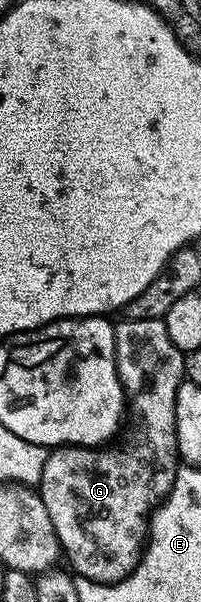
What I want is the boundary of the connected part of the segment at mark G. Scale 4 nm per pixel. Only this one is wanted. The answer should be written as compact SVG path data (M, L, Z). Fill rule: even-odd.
M121 319L121 322L118 320L114 324L113 334L121 390L128 412L133 412L134 419L141 424L141 437L149 448L149 462L146 465L125 465L124 459L117 457L116 451L108 447L98 451L93 447L62 445L49 449L39 486L43 507L47 507L47 515L51 515L64 560L69 560L68 568L77 577L86 577L95 584L107 585L131 575L140 563L149 535L150 518L175 483L179 468L175 395L185 377L185 354L175 347L175 343L171 343L171 335L167 335L164 320Z

